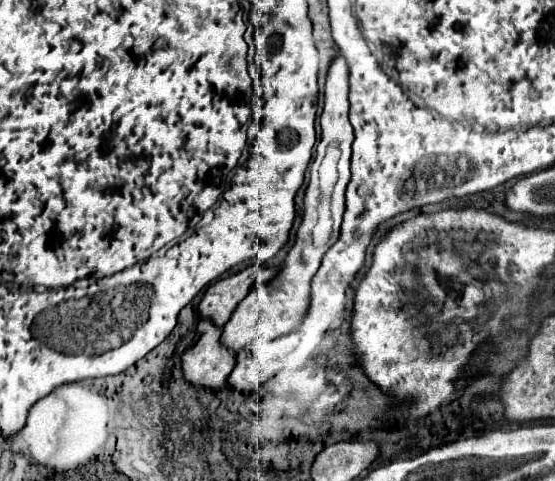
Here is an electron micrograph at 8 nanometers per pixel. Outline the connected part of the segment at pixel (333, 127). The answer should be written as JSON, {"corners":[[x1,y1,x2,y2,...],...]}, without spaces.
{"corners":[[339,55,335,57,329,75,327,75,327,85,325,85,325,109,321,115,321,143,317,145,317,155,321,159,327,153,327,147,331,143,337,143,341,155,351,155,351,143,353,143,353,127,347,119,349,111,349,101,347,101,347,63]]}

